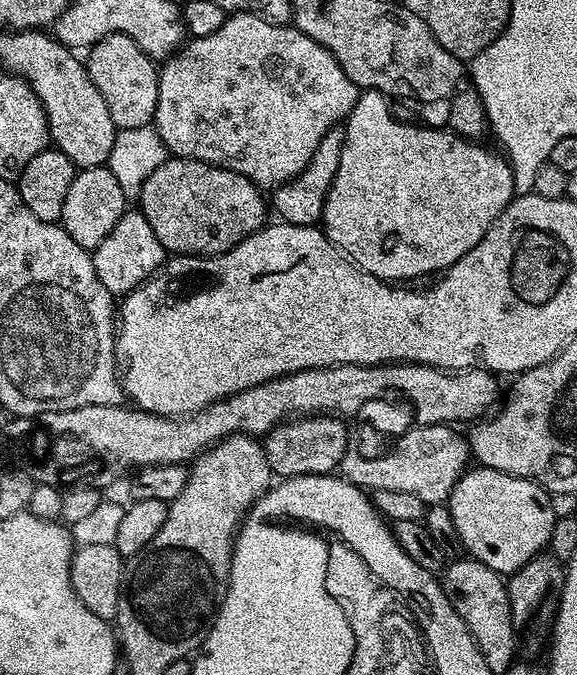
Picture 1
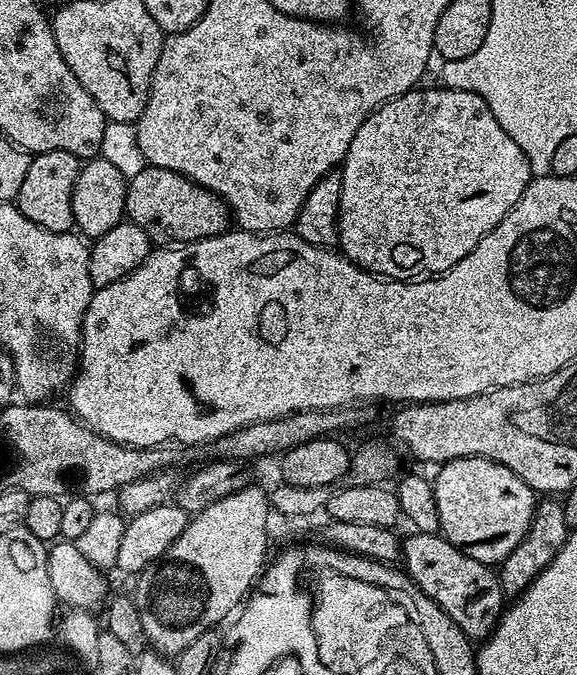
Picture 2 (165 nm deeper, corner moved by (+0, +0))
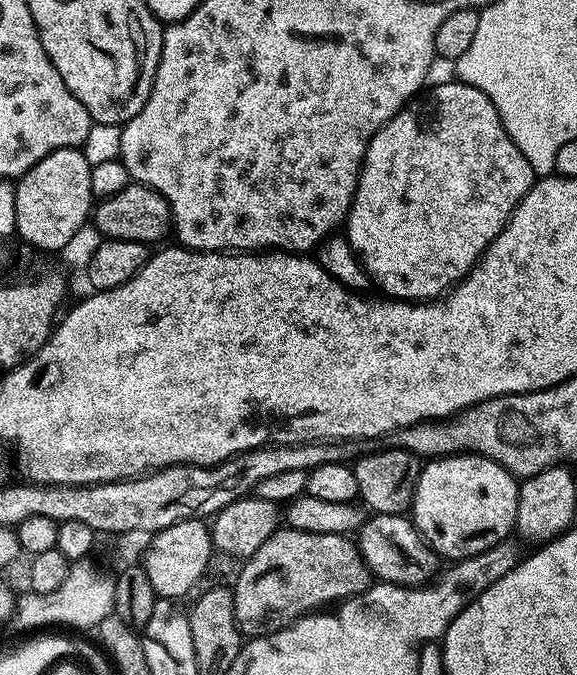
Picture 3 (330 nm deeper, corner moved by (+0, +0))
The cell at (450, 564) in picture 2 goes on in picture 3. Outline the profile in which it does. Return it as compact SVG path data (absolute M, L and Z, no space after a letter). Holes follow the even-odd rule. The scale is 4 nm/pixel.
M404 514L399 516L369 515L359 530L358 543L360 553L368 563L368 569L380 582L424 586L437 575L436 567L442 564L441 557L437 556L436 551L424 539L424 535Z

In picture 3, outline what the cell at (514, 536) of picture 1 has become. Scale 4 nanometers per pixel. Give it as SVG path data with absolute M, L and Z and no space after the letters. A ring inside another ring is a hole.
M475 454L441 456L429 459L420 469L410 519L416 529L424 535L429 546L436 551L437 556L448 562L465 560L468 556L477 556L490 550L495 544L505 543L513 535L519 497L520 484L517 477L490 457Z

